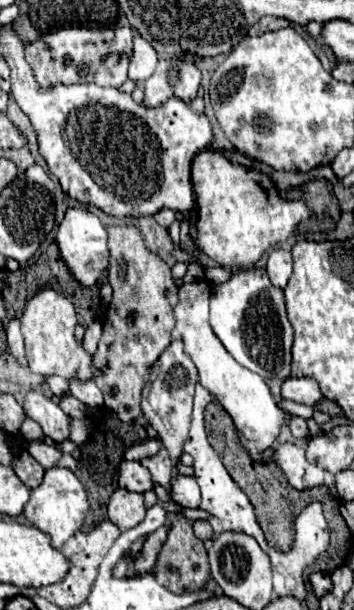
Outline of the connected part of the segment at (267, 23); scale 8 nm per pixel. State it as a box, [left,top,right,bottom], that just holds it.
[248,17,294,35]

